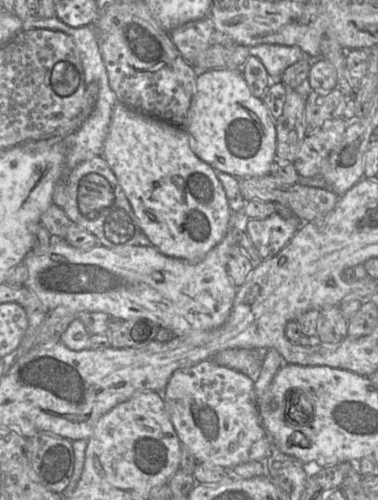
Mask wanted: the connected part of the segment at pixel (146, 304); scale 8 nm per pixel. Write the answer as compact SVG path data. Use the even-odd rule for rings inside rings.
M232 228L231 230L228 230L221 242L216 245L212 250L210 250L204 257L197 261L187 261L180 258L166 256L162 254L153 245L140 246L136 244L119 249L111 249L101 244L98 244L89 249L80 249L71 246L62 238L52 238L51 236L51 245L46 253L44 253L43 255L35 255L29 252L25 257L23 263L28 269L28 278L26 280L26 286L36 294L36 296L39 298L39 300L48 312L51 312L57 308L65 308L76 315L79 315L82 312L104 312L110 317L118 317L122 320L133 318L146 318L158 324L161 328L170 329L175 334L175 336L186 335L194 331L208 331L223 325L229 318L230 313L232 311L238 287L233 284L228 275L227 257L230 248L234 245L239 245L239 234L240 230L238 228Z

